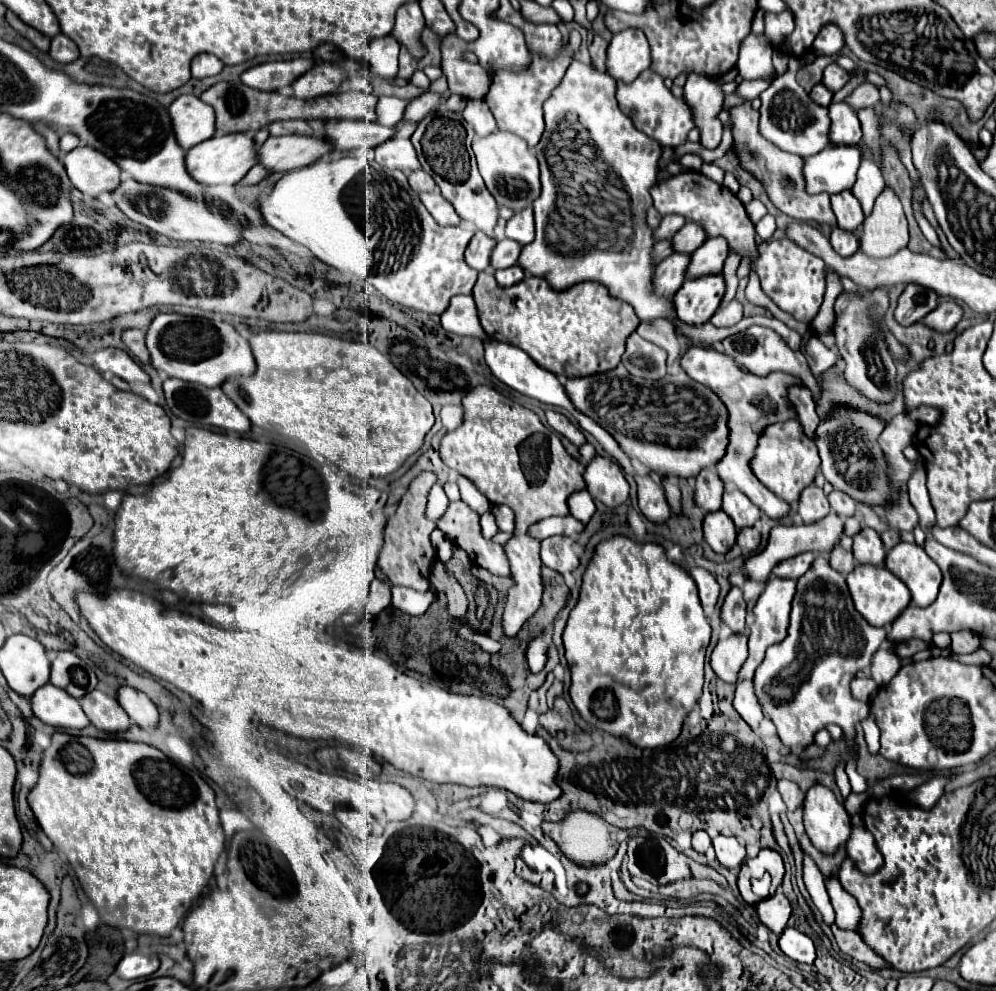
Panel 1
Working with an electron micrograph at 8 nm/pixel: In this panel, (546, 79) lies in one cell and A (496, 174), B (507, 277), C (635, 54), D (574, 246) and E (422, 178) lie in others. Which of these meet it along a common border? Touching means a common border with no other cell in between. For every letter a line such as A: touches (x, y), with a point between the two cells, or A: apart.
A: touches (516, 135)
B: apart
C: apart
D: touches (547, 98)
E: apart

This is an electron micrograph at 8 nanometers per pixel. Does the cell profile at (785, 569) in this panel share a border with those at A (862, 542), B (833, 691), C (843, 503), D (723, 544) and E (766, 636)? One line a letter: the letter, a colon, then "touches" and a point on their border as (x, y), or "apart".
A: apart
B: touches (808, 569)
C: apart
D: apart
E: touches (784, 577)

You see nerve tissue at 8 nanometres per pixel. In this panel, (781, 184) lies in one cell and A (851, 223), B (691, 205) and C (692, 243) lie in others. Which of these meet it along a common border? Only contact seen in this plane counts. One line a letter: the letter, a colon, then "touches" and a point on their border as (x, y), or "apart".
A: touches (833, 211)
B: apart
C: apart

